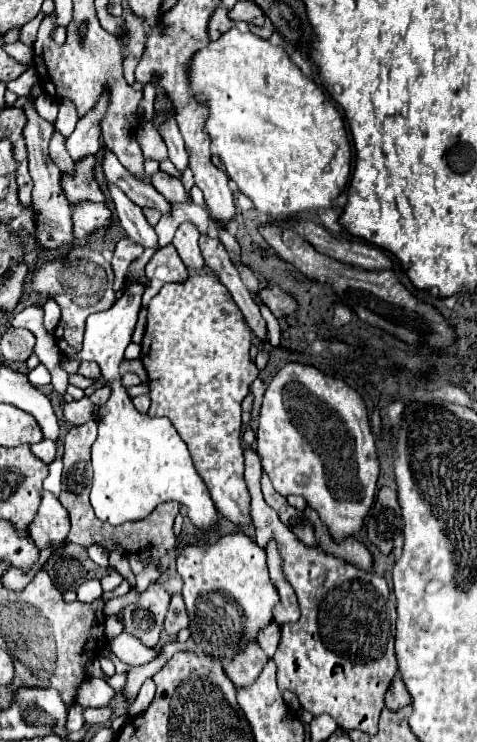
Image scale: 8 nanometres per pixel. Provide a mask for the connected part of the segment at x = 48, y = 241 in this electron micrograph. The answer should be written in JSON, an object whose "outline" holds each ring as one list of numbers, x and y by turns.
{"outline":[[32,91,26,95,30,99,28,105,24,105,24,115,26,115,26,127,24,127,24,139,28,147,28,165,30,165,30,175,34,181,34,191,32,191,32,201,34,209,38,213,38,239,42,247,46,249,58,249,64,245,74,243,74,223,70,221,70,205,66,197,62,197,62,187,60,187,60,169,52,163,48,155,48,141,52,137,54,125,46,119,42,119,36,111,36,97]]}

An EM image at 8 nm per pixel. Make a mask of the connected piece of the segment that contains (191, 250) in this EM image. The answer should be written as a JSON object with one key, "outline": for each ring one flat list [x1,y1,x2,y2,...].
{"outline":[[182,223,172,241,172,245,176,247,184,265,192,271,200,271,206,265,204,257,200,253,200,247,198,247,198,237,200,237,200,233,198,233,198,229,194,229,194,225]]}

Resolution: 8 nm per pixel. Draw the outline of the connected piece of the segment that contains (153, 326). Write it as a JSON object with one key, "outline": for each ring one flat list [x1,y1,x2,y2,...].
{"outline":[[194,273,184,283,166,283,148,305,148,325,142,339,140,361,148,371,150,381,150,417,168,417,190,449,200,477,204,479,216,509,240,527,252,529,250,493,244,481,244,455,240,413,242,399,248,395,248,385,258,377,258,367,250,357,252,331,246,325,238,305,224,285,210,273]]}

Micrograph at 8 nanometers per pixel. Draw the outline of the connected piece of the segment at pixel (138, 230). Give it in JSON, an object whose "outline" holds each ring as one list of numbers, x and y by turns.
{"outline":[[108,183,108,197,112,199,114,211,116,211,118,219,120,219,120,223,122,223,124,231,128,233,128,237,130,237,134,243,142,245,144,249,150,247,150,249,158,251,158,249,160,249,160,247,158,247,158,235,156,235,154,227,146,221,142,209,140,209,136,203,132,203,132,201,130,201,116,185,112,185,112,183]]}

